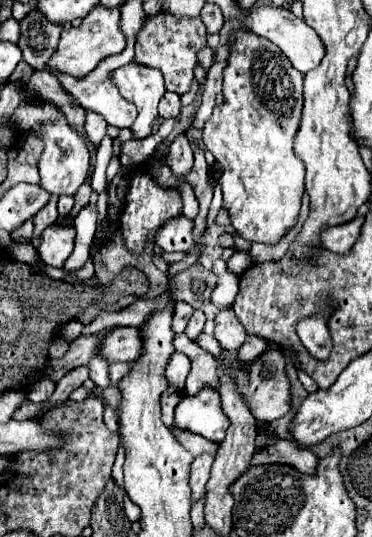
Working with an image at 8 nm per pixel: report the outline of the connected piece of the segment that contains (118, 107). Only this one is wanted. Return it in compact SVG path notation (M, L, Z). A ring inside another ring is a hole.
M109 56L109 58L101 60L99 66L97 66L91 74L87 74L87 76L83 76L83 78L73 78L73 76L69 76L69 74L65 74L65 72L57 72L57 70L51 72L51 74L57 76L57 80L65 86L65 90L71 92L71 94L77 98L77 102L79 102L85 110L95 112L95 114L101 114L101 116L107 120L107 124L111 124L111 126L131 128L133 122L135 122L135 118L137 118L137 108L135 108L135 104L131 104L129 100L125 100L125 98L119 94L119 90L115 88L113 80L111 80L111 72L113 72L113 70L115 70L115 56Z

